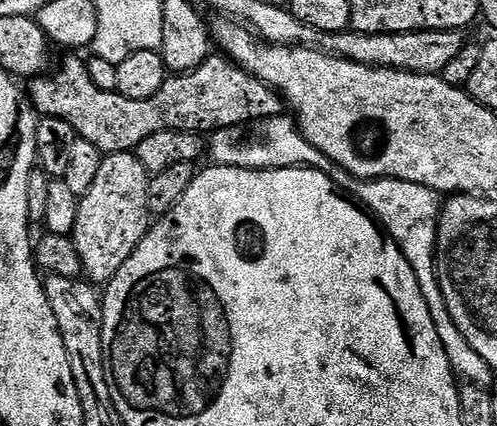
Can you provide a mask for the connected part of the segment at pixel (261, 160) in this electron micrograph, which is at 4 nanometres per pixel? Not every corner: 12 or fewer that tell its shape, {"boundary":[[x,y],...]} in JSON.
{"boundary":[[291,118],[267,120],[257,139],[211,132],[217,167],[273,171],[316,165],[320,150]]}

